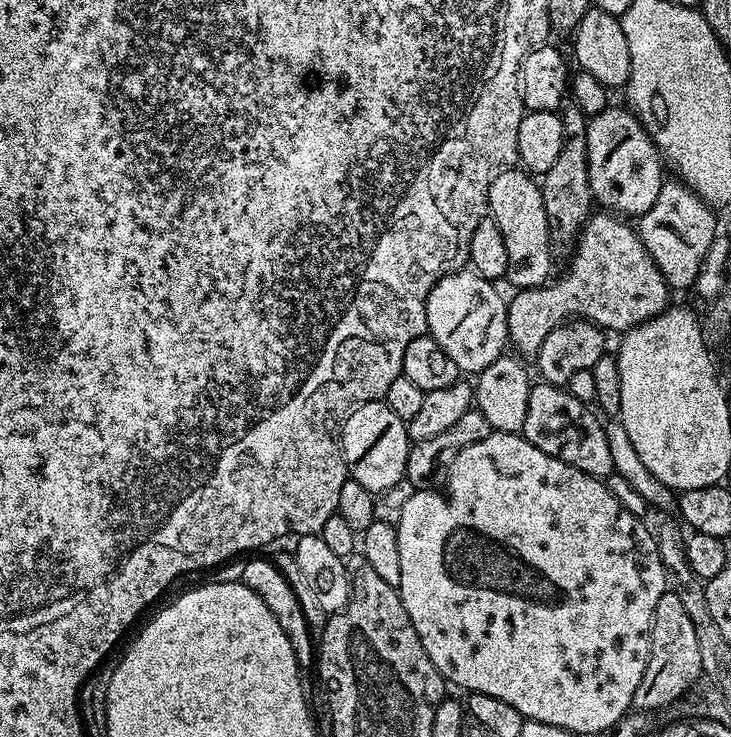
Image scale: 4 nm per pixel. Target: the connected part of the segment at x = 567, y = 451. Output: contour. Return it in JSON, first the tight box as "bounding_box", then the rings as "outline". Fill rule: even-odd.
{"bounding_box":[522,382,614,478],"outline":[[[543,382],[533,383],[529,387],[522,435],[538,446],[542,454],[550,454],[550,458],[558,458],[586,474],[607,478],[614,472],[601,417],[589,405],[571,396],[567,387]]]}

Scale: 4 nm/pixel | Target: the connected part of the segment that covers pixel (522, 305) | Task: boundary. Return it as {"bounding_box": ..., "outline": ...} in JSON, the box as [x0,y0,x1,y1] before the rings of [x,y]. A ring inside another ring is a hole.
{"bounding_box":[507,210,669,358],"outline":[[[600,210],[590,215],[575,240],[574,251],[567,261],[568,269],[560,277],[557,275],[555,279],[545,284],[543,288],[521,288],[515,293],[516,297],[513,300],[507,301],[508,344],[516,347],[515,351],[521,357],[535,358],[540,353],[542,342],[546,342],[546,334],[550,334],[550,330],[573,318],[588,320],[609,333],[623,334],[629,328],[662,314],[664,309],[669,307],[668,284],[640,240],[639,231],[628,224],[631,223],[627,219],[607,210]]]}

